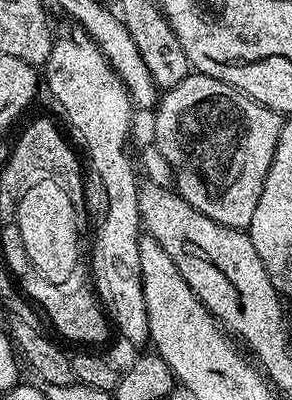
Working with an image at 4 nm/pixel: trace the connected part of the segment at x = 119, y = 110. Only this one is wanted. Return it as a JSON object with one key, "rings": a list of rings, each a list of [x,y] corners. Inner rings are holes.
{"rings":[[[77,31],[74,37],[58,36],[54,40],[51,55],[43,66],[43,81],[57,96],[70,127],[81,136],[85,153],[105,192],[105,214],[101,217],[101,226],[93,241],[92,288],[95,296],[116,332],[118,329],[133,345],[146,344],[149,341],[149,320],[139,263],[139,243],[143,236],[137,194],[139,180],[133,174],[134,158],[132,161],[125,150],[135,106],[101,48],[83,31]]]}

